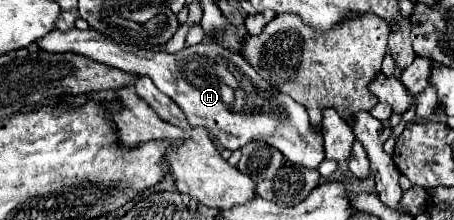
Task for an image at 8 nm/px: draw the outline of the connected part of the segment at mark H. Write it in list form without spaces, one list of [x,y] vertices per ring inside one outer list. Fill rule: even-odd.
[[[73,28],[69,32],[51,30],[37,44],[47,52],[77,52],[101,64],[149,76],[153,84],[185,112],[191,126],[207,128],[207,132],[231,152],[253,140],[261,140],[275,146],[293,164],[303,164],[305,168],[317,170],[325,158],[323,136],[309,122],[307,110],[291,96],[271,88],[243,56],[215,42],[201,42],[167,54],[115,42],[93,28],[85,32]]]

